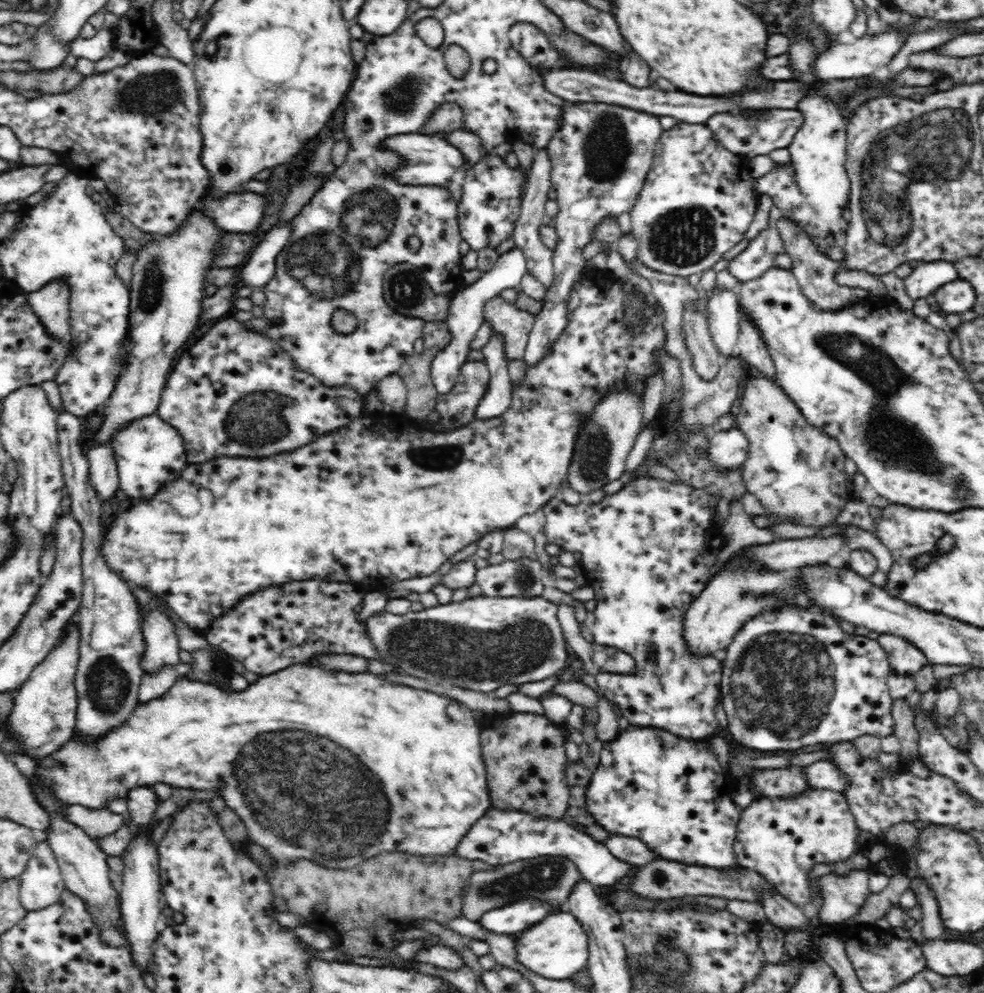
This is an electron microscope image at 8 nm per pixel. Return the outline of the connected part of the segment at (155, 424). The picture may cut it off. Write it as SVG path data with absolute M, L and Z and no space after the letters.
M144 416L142 420L125 424L109 445L113 448L118 465L119 488L134 500L150 498L164 482L176 480L182 468L188 464L178 429L162 422L158 416Z

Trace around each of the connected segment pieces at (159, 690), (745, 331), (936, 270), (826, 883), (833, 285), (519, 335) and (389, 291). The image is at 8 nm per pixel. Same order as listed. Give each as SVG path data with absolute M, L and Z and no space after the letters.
M188 663L166 665L155 673L143 673L139 686L138 702L146 703L166 694L178 677L190 671Z
M741 317L741 328L738 340L738 354L750 367L757 368L761 376L775 380L775 366L771 359L768 347L763 340L759 329L746 317Z
M938 260L918 265L913 272L904 279L904 287L912 301L920 298L931 299L934 292L944 284L958 280L958 273L954 263Z
M854 869L842 877L833 873L816 880L823 896L817 922L836 927L842 921L860 912L869 890L869 870Z
M783 216L776 221L775 226L782 239L785 253L792 259L791 272L797 279L804 296L818 309L834 313L848 305L863 302L869 296L862 288L849 287L847 283L840 284L835 281L835 275L844 269L844 262L830 260L825 253L818 251L810 235L806 235L806 231L802 231L803 228L798 226L798 223Z
M500 296L488 301L484 310L484 321L488 321L491 325L493 335L502 336L505 341L504 355L508 357L508 360L520 360L523 358L534 320L534 315L518 310L515 304L509 304Z
M409 263L392 266L384 277L386 303L402 316L421 318L426 323L444 321L448 315L451 299L446 295L435 294L424 278L424 270Z

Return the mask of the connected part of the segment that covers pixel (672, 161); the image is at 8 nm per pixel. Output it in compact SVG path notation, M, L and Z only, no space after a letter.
M678 122L671 129L663 131L660 140L657 142L652 166L648 171L646 180L634 206L629 210L630 233L638 243L638 261L650 270L664 275L680 276L686 279L693 274L700 275L706 270L712 270L713 266L722 259L730 248L736 246L741 240L744 240L744 234L746 234L746 230L750 228L750 224L752 224L752 220L754 220L760 194L757 192L757 189L754 188L751 177L748 176L750 173L749 158L726 150L726 148L714 138L713 133L714 130L710 128L708 123L688 124L686 122Z

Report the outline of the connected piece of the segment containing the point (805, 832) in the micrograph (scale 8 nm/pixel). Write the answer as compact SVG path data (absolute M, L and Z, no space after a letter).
M810 788L796 796L755 799L741 813L733 851L739 866L759 872L775 891L796 907L810 900L808 874L815 864L846 862L852 855L871 846L858 846L855 823L844 793Z

